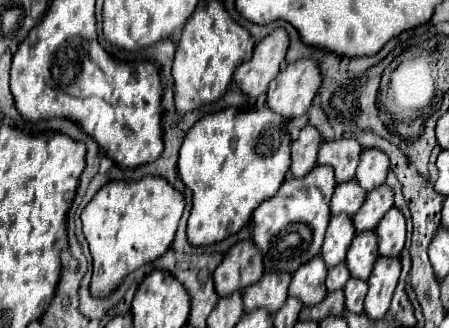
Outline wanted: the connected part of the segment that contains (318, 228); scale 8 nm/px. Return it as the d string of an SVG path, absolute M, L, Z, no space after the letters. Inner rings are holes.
M316 166L304 178L284 180L280 190L276 192L276 196L264 200L254 210L254 214L252 214L252 240L264 256L264 270L266 272L292 274L292 272L296 272L296 268L300 268L300 264L306 264L312 256L316 256L320 252L322 242L324 242L324 232L330 222L330 198L334 194L334 188L336 188L336 180L334 180L332 168L330 166Z

